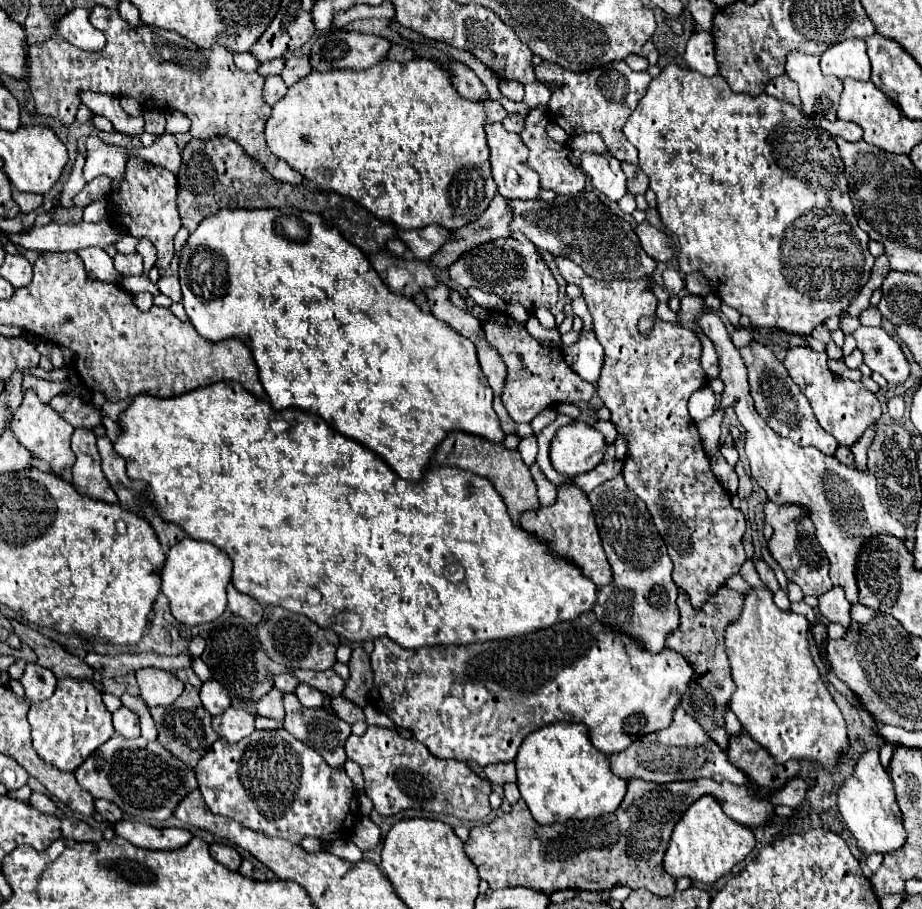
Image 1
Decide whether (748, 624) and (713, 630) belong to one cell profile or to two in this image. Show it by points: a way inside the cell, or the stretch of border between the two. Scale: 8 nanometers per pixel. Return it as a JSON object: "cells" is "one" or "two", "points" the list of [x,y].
{"cells":"two","points":[[734,682],[732,680],[731,664],[726,654],[725,631],[728,626],[731,626],[740,619],[745,595]]}

